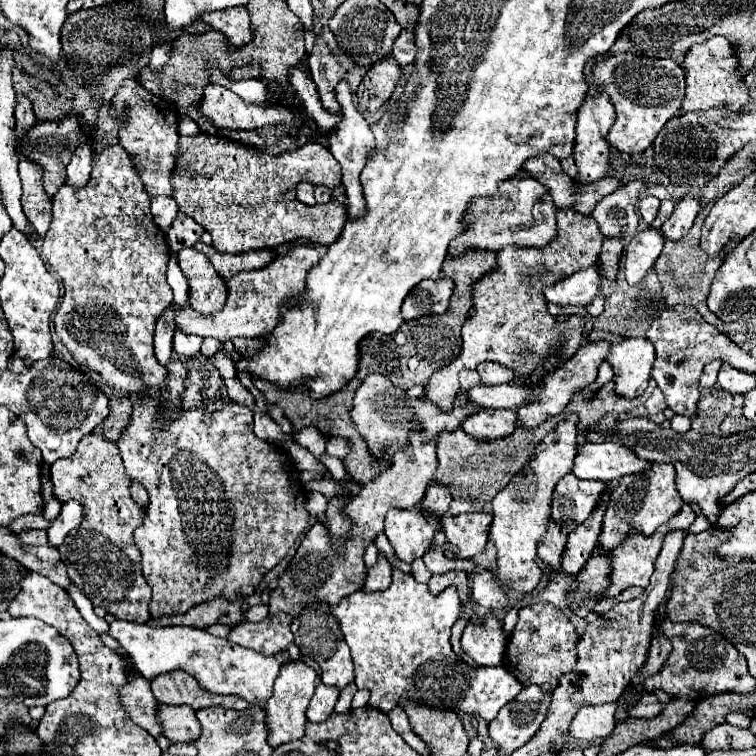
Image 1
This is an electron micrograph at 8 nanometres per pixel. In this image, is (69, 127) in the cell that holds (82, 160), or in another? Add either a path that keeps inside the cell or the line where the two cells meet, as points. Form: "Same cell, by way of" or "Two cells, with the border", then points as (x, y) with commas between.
Two cells, with the border (66, 183), (65, 171), (70, 160), (72, 160), (72, 156), (76, 153), (77, 147), (81, 143), (87, 143)

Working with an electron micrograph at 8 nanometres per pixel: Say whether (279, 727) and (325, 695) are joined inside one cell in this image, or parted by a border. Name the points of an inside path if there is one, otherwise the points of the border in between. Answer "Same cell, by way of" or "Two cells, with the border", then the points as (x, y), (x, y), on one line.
Two cells, with the border (308, 721), (308, 717), (306, 716), (306, 710), (310, 705), (310, 700), (312, 699), (312, 696), (314, 696), (314, 692), (318, 682)

